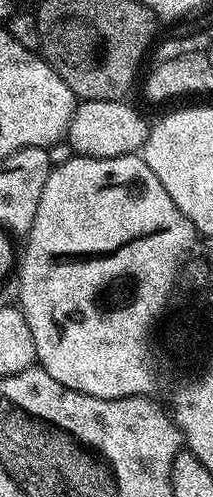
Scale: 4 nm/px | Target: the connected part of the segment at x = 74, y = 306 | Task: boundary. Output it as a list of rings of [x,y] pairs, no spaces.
[[[125,154],[115,158],[83,158],[75,156],[64,164],[53,167],[44,184],[44,192],[40,196],[40,204],[36,208],[34,223],[25,239],[26,251],[21,251],[20,265],[16,270],[18,278],[18,294],[22,297],[20,309],[28,320],[28,328],[34,341],[34,356],[37,365],[52,376],[52,380],[60,380],[68,388],[76,392],[84,392],[97,398],[132,398],[134,390],[143,390],[146,386],[146,370],[142,370],[142,334],[146,334],[146,322],[154,315],[154,310],[162,306],[162,298],[166,298],[166,290],[170,290],[170,278],[174,274],[174,261],[178,254],[190,246],[190,229],[193,224],[176,208],[172,196],[164,192],[164,184],[156,180],[156,172],[148,168],[148,164],[138,154]]]

